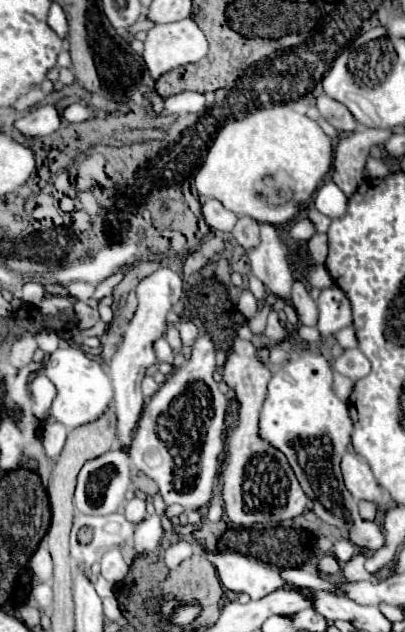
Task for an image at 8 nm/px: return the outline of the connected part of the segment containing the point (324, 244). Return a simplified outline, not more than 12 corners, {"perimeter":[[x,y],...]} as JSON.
{"perimeter":[[312,235],[308,241],[314,263],[322,265],[328,255],[328,237]]}

